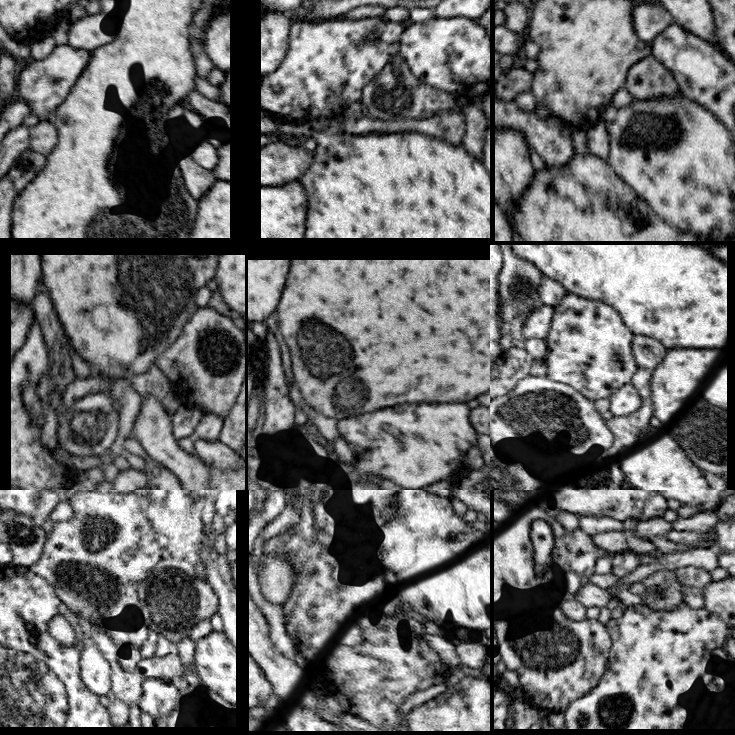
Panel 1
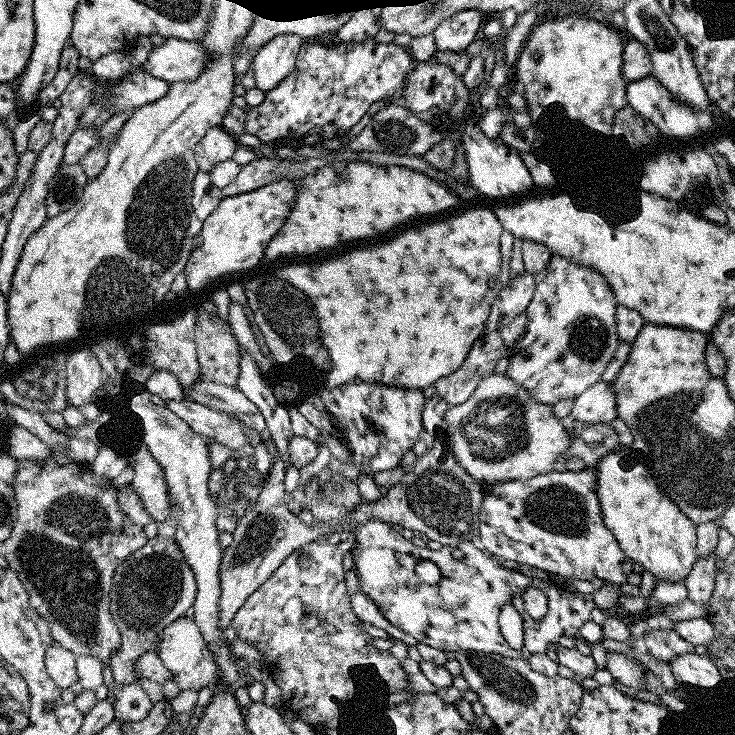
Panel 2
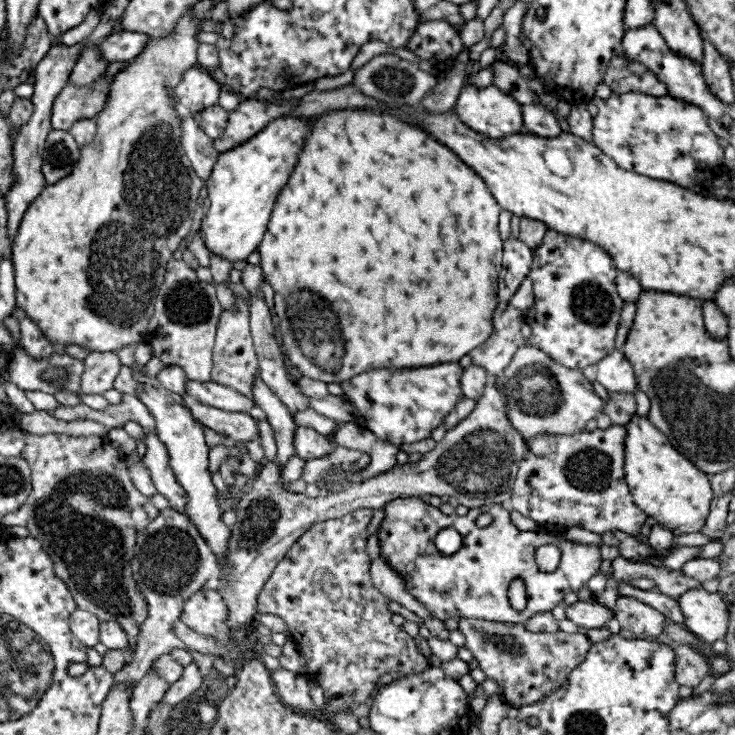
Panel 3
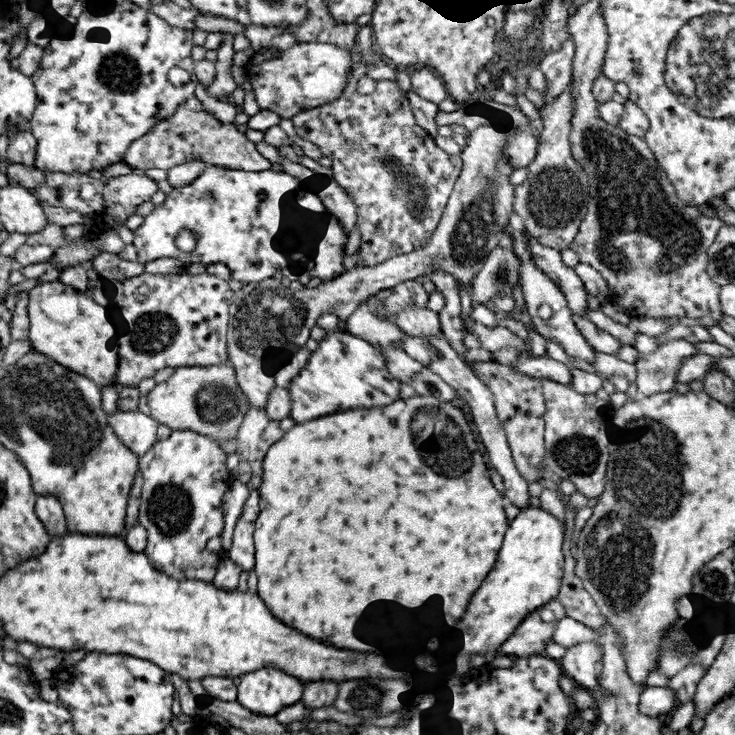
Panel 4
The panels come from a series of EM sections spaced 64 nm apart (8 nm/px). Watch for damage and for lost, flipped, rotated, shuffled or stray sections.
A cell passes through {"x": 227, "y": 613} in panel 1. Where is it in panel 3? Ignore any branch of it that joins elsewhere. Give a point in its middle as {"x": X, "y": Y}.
{"x": 183, "y": 436}

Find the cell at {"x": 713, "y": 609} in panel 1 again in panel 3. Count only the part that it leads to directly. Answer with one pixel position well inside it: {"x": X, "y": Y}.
{"x": 706, "y": 616}

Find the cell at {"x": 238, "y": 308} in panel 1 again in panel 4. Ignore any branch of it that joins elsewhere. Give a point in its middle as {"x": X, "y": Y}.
{"x": 92, "y": 592}

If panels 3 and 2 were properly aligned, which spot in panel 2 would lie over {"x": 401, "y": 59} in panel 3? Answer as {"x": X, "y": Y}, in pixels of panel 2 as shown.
{"x": 406, "y": 114}

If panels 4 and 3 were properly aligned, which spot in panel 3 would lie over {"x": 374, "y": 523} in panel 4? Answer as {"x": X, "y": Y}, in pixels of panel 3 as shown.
{"x": 385, "y": 256}

